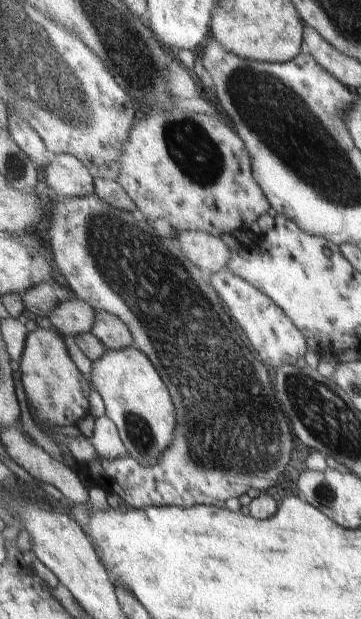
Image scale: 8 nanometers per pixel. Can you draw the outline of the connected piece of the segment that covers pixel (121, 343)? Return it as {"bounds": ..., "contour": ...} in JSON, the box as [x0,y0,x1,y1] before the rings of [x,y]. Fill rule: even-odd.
{"bounds":[92,311,135,349],"contour":[[[97,311],[98,319],[92,333],[109,349],[124,349],[135,345],[129,325],[107,311]]]}

